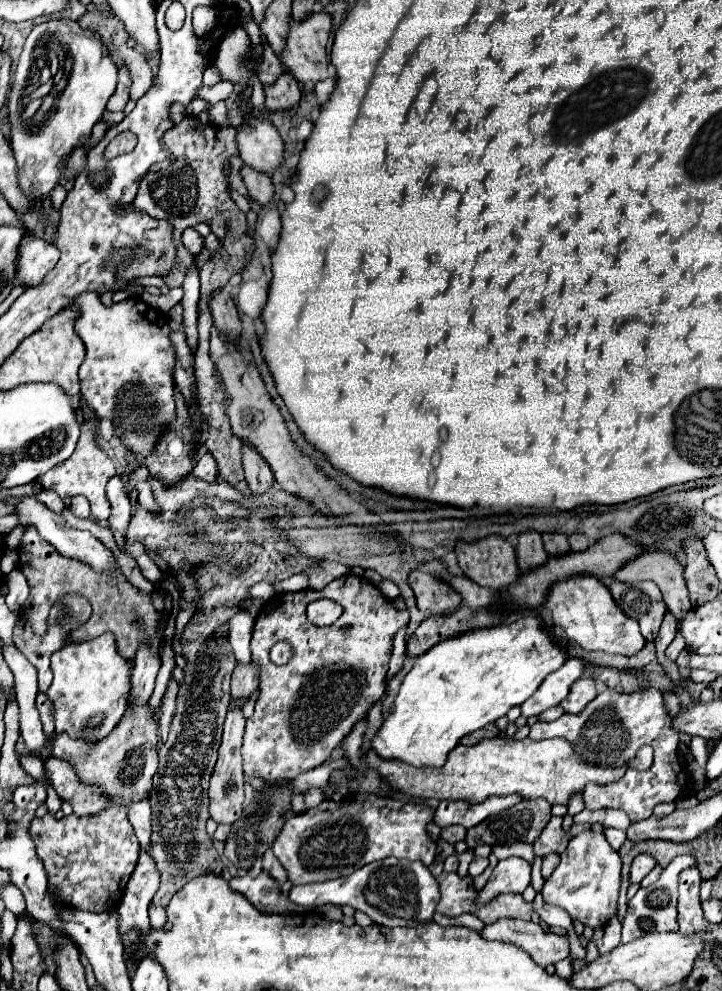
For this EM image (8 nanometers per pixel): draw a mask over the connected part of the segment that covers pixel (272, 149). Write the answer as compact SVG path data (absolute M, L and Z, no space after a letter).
M253 118L249 126L239 126L239 156L249 168L271 174L283 164L283 140L269 120Z

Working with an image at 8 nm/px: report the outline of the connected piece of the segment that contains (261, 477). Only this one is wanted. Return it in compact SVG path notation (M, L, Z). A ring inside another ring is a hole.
M243 444L243 466L245 466L245 478L251 492L263 492L271 486L273 472L269 464L255 448L249 448L249 444Z

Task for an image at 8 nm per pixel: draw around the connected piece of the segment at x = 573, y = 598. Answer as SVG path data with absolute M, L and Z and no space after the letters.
M573 576L553 584L545 596L543 608L551 614L557 630L563 632L571 644L577 644L587 652L601 650L609 654L633 656L647 644L637 628L637 622L629 622L629 618L613 602L607 586L597 576Z

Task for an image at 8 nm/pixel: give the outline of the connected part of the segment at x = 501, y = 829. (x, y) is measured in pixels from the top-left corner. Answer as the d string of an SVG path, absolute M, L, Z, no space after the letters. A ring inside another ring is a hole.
M521 800L513 808L489 816L481 824L467 830L467 846L475 848L479 844L513 844L517 840L535 842L541 836L541 830L549 822L549 804L547 800Z

